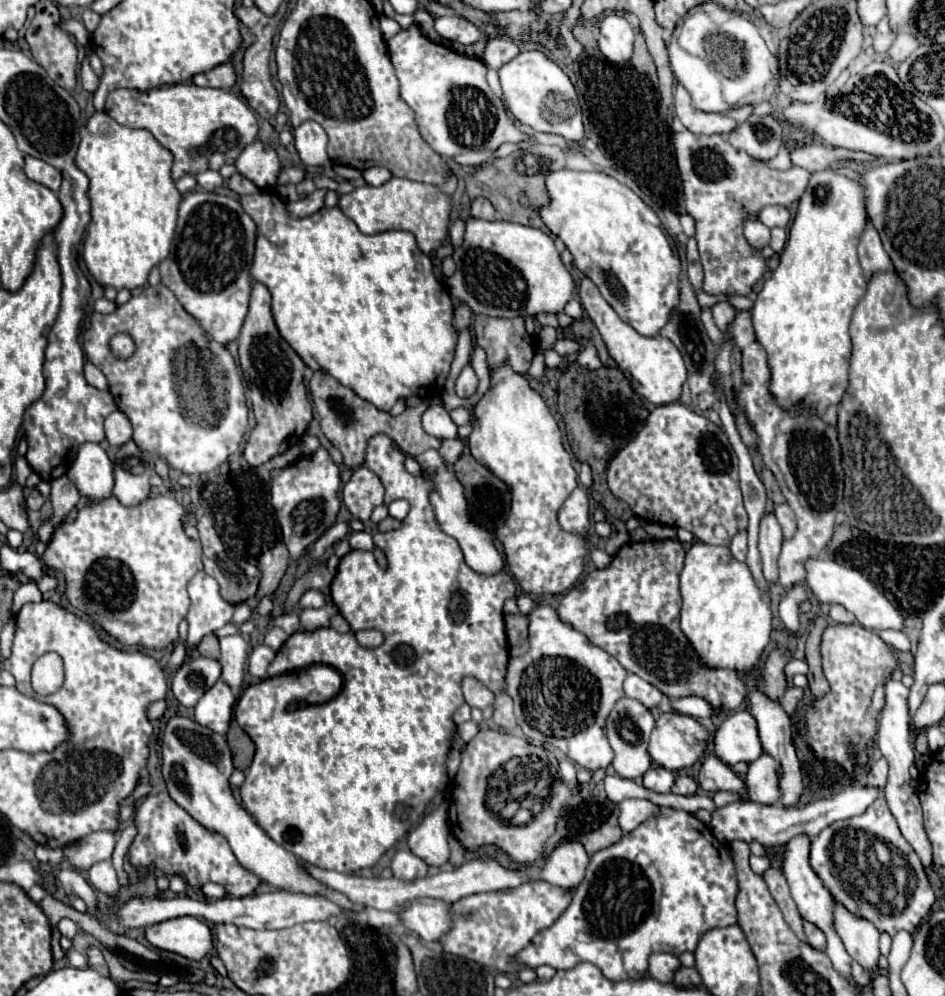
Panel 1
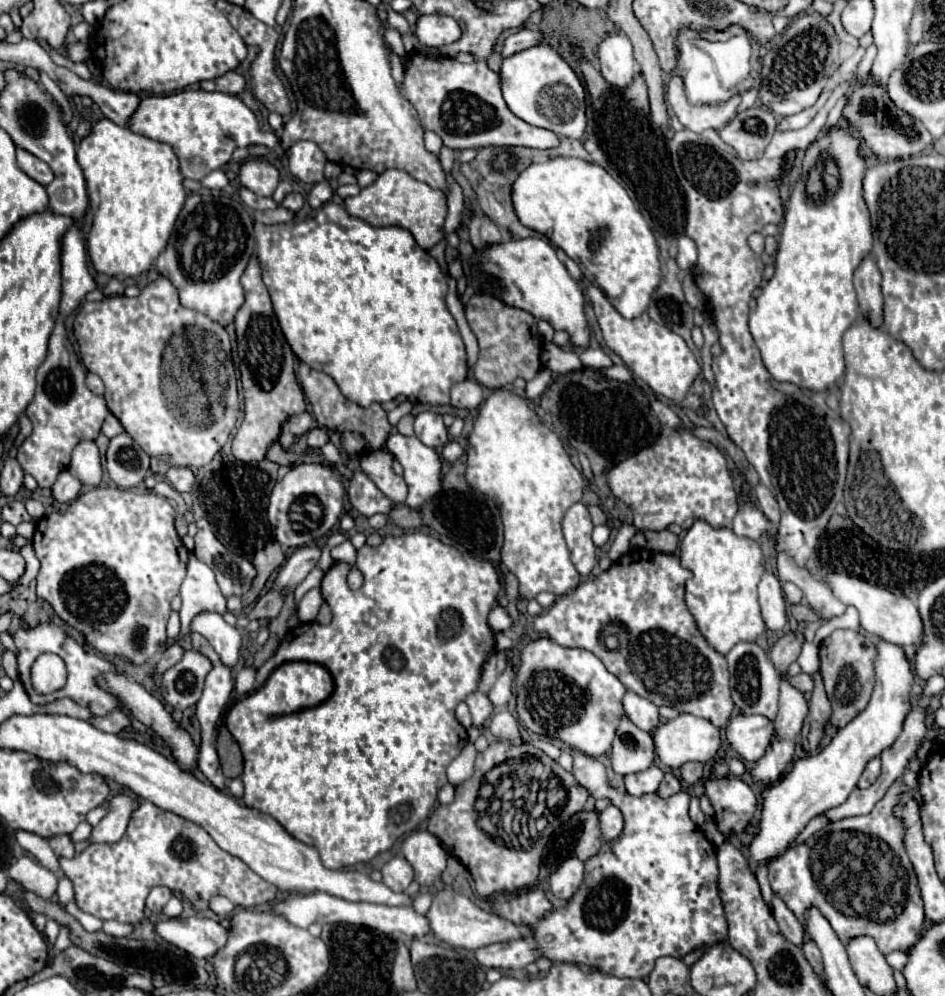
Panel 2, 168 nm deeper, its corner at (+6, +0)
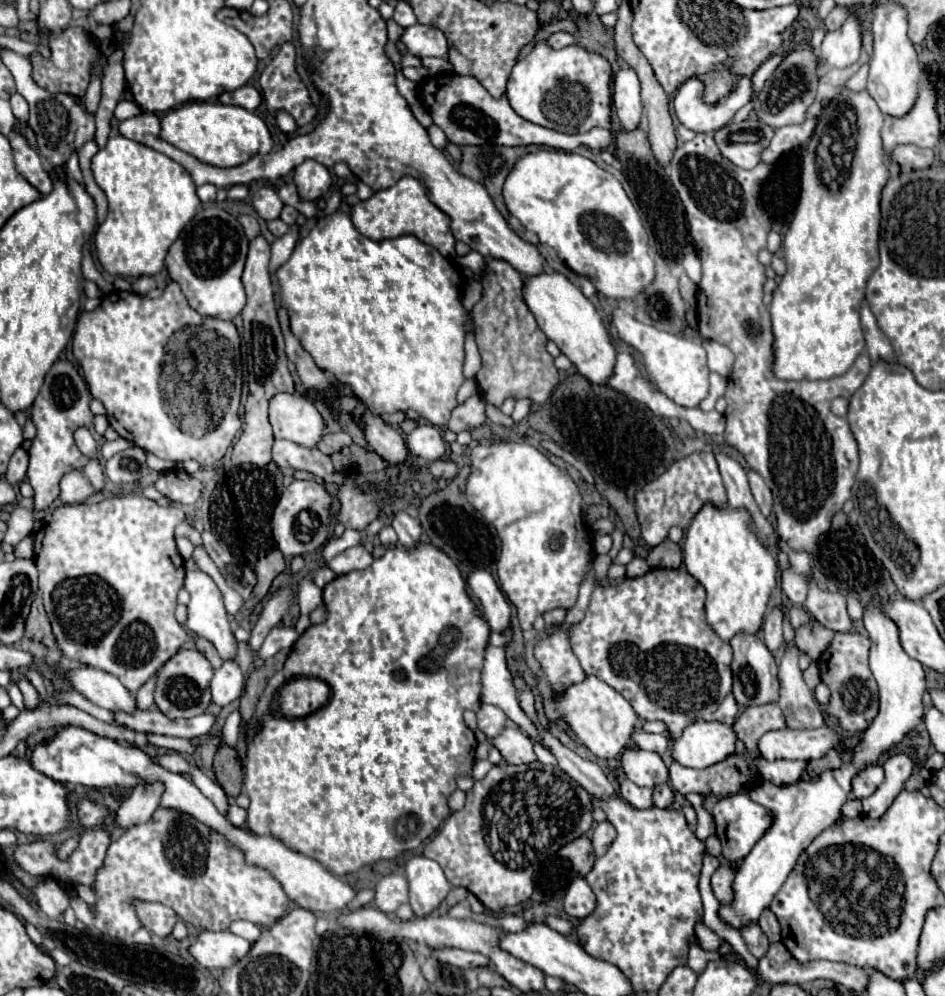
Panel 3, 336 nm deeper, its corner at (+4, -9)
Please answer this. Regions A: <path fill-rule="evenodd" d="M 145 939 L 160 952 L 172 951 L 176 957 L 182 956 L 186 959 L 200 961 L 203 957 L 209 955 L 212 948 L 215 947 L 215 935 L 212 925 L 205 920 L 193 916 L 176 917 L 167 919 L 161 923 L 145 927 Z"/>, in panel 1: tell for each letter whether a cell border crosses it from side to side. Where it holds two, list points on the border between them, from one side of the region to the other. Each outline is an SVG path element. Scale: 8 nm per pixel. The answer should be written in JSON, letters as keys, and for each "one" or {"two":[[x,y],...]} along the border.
{"A":"one"}

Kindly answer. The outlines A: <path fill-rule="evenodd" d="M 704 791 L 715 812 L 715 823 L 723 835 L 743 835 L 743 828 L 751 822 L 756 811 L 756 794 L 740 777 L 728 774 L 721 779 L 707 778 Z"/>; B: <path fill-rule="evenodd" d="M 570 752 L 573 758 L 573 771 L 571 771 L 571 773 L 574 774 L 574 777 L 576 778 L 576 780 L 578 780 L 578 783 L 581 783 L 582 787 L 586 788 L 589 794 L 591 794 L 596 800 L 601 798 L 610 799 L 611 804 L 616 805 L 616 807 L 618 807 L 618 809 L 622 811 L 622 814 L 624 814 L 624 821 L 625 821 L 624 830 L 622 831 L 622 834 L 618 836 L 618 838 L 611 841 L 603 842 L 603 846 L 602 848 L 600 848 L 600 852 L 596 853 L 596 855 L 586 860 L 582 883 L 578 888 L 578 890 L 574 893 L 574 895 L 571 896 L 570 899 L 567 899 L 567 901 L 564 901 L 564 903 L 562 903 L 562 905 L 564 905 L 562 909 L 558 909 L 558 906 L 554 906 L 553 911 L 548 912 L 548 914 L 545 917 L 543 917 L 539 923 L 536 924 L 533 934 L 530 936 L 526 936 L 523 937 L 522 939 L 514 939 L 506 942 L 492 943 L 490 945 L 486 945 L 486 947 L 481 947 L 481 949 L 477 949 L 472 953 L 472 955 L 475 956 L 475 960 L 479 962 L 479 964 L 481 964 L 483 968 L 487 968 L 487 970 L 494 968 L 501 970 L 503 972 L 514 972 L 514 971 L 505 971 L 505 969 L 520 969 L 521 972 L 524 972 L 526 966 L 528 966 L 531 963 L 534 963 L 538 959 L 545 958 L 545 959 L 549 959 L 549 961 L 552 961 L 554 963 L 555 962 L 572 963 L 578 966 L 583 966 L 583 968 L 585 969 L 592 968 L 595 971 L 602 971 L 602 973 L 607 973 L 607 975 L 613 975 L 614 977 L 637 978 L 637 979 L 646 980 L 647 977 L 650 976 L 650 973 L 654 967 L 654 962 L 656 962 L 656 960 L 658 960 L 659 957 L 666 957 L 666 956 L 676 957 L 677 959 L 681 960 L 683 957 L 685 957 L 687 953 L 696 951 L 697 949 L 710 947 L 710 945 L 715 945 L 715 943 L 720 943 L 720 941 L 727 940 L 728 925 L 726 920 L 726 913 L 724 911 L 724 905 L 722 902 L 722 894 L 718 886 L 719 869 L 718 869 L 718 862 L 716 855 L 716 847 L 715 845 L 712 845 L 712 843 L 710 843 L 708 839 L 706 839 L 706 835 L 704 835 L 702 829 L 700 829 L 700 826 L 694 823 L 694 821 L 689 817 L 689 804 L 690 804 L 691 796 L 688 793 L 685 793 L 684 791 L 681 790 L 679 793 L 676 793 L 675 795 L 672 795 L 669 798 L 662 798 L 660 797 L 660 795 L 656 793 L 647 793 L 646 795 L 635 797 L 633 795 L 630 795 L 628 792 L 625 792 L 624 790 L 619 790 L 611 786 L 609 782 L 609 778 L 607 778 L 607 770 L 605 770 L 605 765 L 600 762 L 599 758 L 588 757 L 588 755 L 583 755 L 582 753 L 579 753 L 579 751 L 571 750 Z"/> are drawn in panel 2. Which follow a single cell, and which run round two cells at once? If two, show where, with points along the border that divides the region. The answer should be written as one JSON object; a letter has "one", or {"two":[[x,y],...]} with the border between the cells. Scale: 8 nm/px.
{"A":"one","B":"one"}

